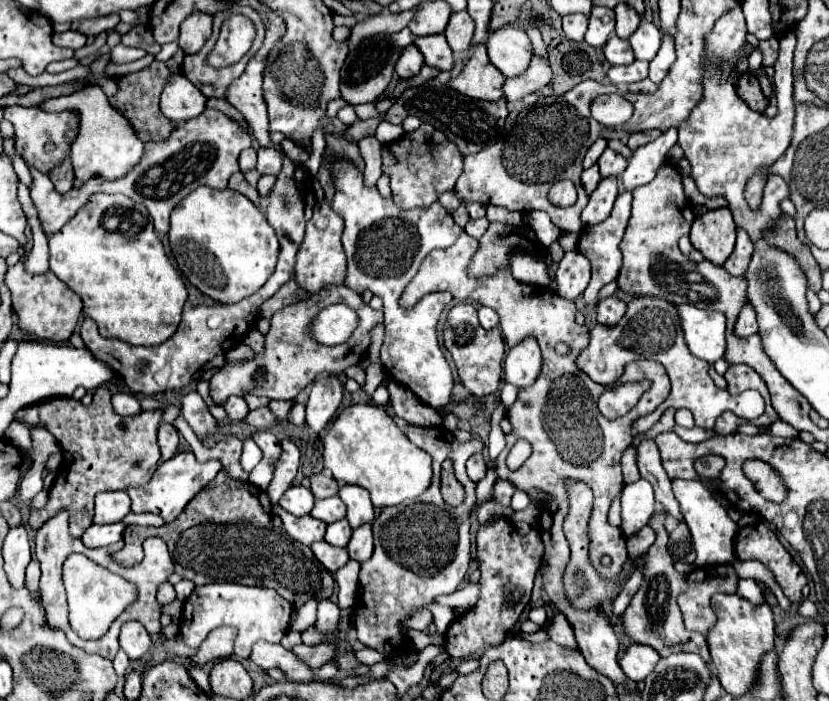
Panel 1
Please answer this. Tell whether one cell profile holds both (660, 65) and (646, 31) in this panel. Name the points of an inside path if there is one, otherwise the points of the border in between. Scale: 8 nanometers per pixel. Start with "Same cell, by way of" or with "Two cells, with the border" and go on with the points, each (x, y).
Two cells, with the border (649, 63), (656, 57), (656, 54), (660, 49), (664, 34)

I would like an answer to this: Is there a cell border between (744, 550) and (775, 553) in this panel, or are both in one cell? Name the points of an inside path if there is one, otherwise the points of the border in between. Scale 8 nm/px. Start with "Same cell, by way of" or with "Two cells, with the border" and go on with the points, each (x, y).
Same cell, by way of (759, 548)

